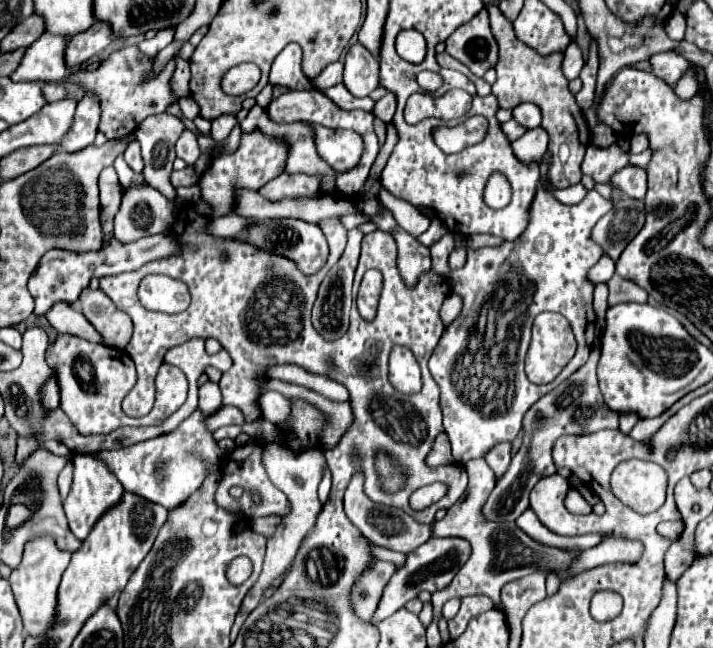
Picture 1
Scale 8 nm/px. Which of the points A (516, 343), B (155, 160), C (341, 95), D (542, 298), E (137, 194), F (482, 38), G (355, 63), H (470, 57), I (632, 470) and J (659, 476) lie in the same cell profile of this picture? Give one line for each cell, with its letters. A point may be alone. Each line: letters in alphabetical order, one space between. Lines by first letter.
A D
B
C
E
F H
G
I J

